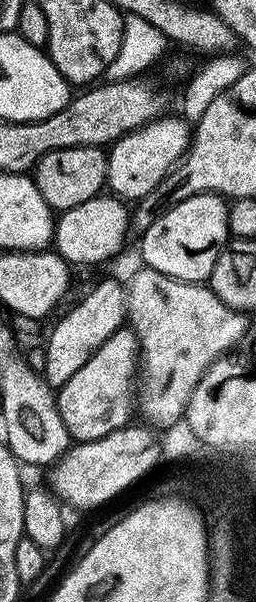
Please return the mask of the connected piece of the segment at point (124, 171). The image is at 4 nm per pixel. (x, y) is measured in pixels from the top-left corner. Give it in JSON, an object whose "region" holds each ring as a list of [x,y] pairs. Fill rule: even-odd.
{"region":[[[171,118],[155,119],[110,144],[107,151],[107,187],[110,194],[124,201],[144,199],[183,158],[193,131],[186,119]]]}

